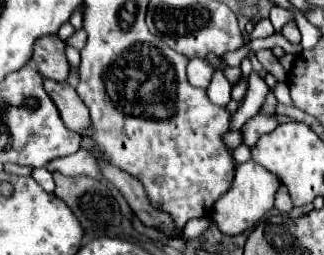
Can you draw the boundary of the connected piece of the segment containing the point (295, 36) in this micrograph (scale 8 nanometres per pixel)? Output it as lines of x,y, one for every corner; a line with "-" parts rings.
289,21
281,30
282,35
291,43
299,44
301,42
301,34
295,21

